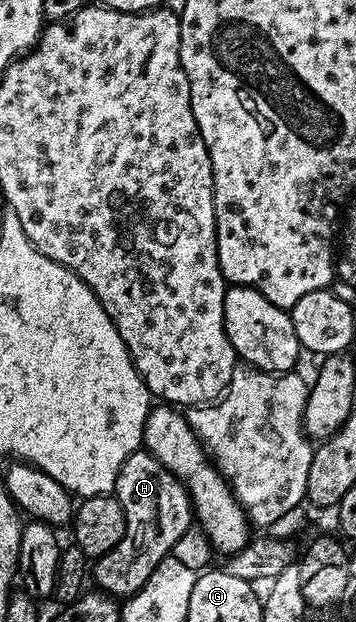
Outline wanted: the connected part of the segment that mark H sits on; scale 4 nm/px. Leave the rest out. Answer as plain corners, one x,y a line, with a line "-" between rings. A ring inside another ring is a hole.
147,450
130,454
130,458
122,462
114,495
126,514
126,534
122,534
122,542
118,542
114,550
95,557
90,580
109,597
127,598
146,586
150,574
154,574
154,566
170,556
174,542
193,527
194,509
183,480
166,470

